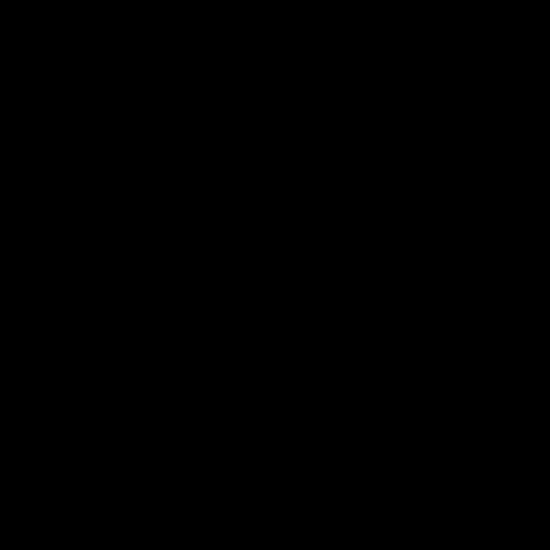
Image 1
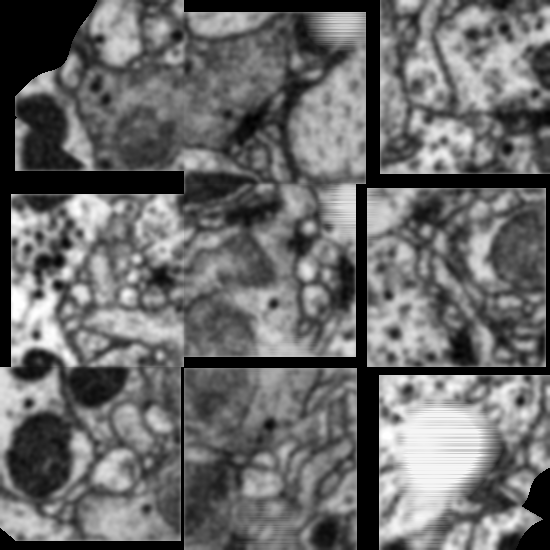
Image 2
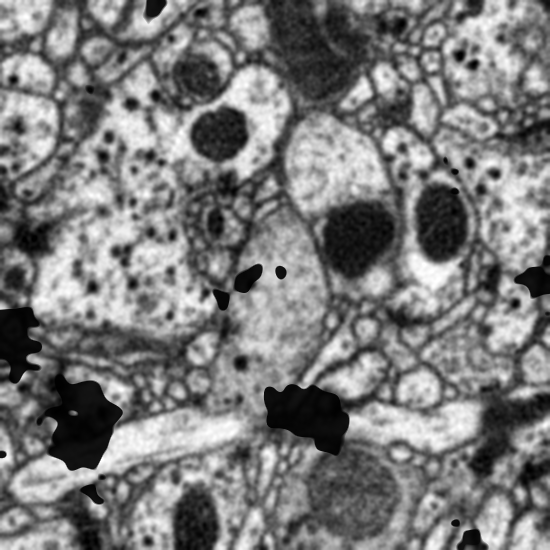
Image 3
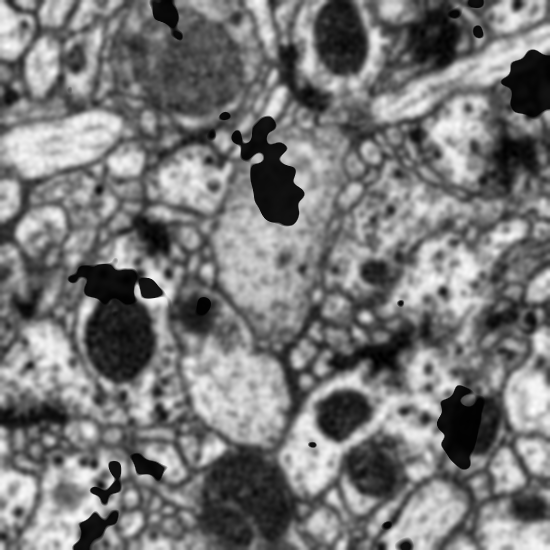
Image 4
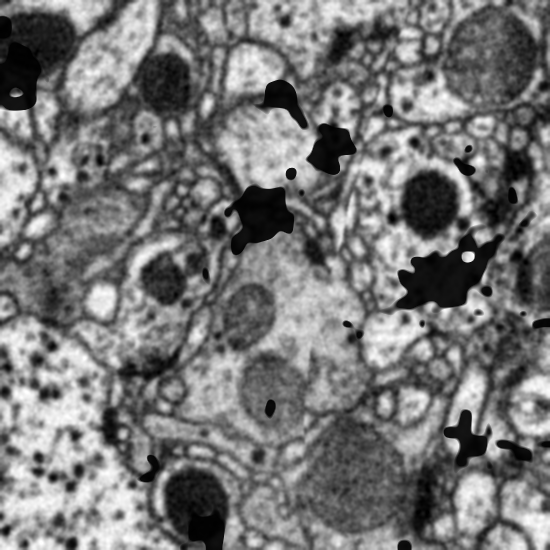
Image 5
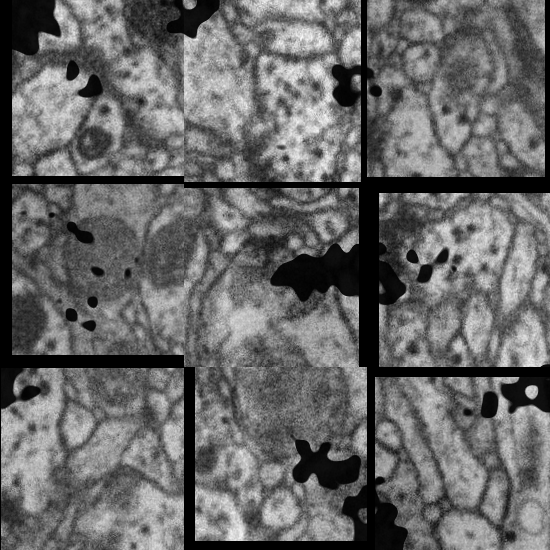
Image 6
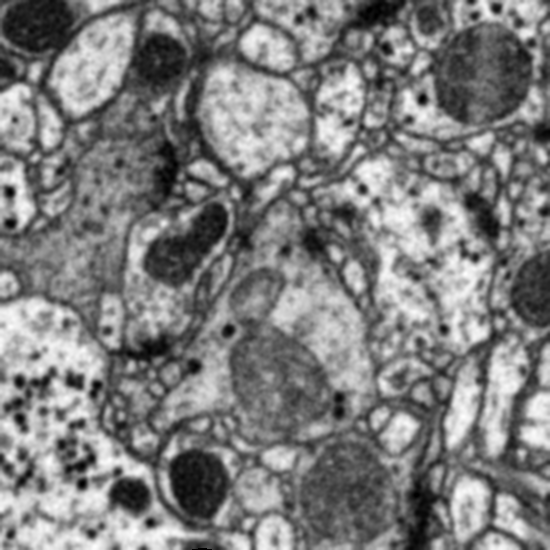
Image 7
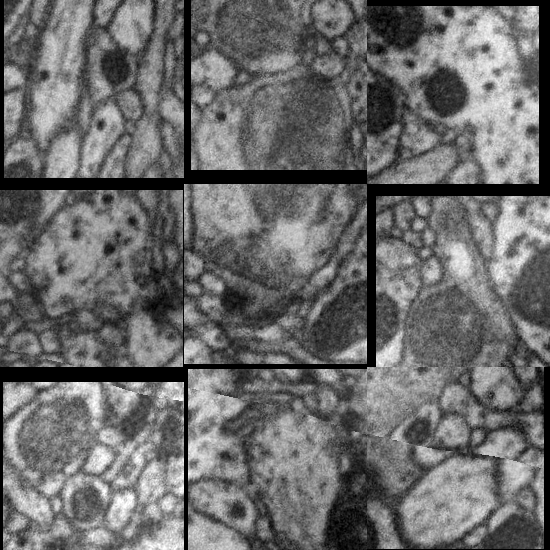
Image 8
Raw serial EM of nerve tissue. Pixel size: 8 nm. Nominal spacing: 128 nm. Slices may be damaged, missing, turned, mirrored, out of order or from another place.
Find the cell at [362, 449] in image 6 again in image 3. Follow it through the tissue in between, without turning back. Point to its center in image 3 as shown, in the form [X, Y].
[422, 389]

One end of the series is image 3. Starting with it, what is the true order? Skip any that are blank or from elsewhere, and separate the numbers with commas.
3, 4, 5, 7, 2, 8, 6

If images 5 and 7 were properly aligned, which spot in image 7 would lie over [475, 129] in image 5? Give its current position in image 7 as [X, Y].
[472, 144]

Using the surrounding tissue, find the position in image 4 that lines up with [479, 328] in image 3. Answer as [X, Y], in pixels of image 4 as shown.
[68, 233]

